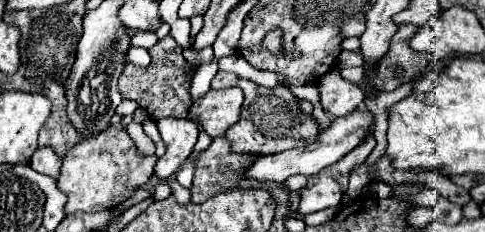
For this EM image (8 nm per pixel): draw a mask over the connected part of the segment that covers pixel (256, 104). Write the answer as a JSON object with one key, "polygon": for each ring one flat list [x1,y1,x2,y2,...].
{"polygon":[[218,71,216,77,210,83,212,89,225,89,226,87,240,87,244,91,244,113,242,119,232,125,226,131,226,139,230,141,232,149,238,153,268,153,268,143,294,143,294,147,298,143,312,143,314,139,318,139,320,129,314,121,312,115,304,115,298,105,296,105,296,97,292,95,292,91,284,85,276,87,276,89,268,89,262,85,256,85,254,81,246,81,240,79,236,73,226,73,226,71]]}

